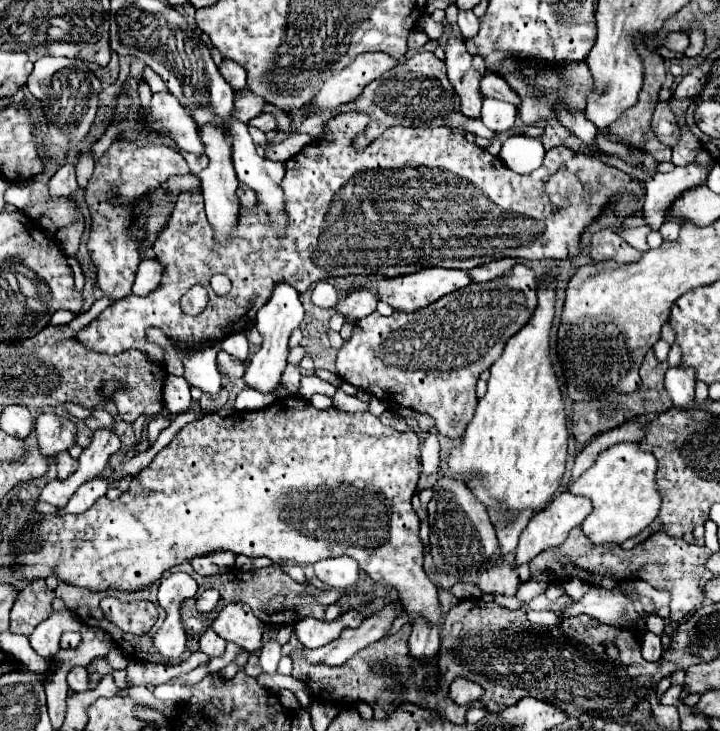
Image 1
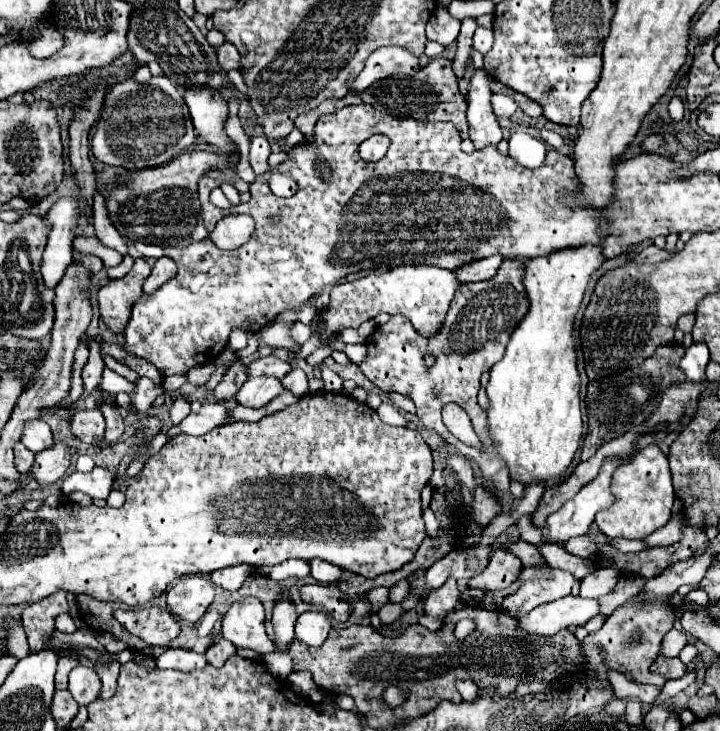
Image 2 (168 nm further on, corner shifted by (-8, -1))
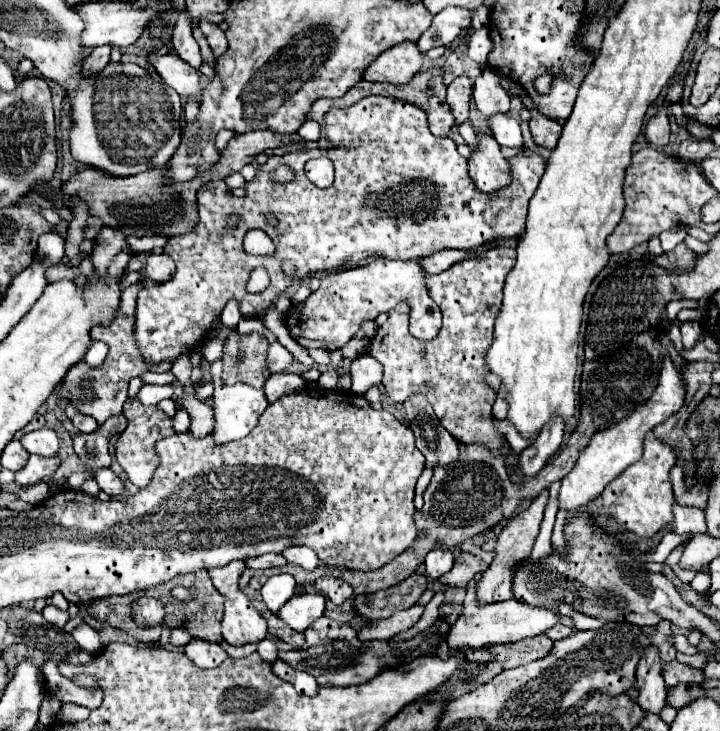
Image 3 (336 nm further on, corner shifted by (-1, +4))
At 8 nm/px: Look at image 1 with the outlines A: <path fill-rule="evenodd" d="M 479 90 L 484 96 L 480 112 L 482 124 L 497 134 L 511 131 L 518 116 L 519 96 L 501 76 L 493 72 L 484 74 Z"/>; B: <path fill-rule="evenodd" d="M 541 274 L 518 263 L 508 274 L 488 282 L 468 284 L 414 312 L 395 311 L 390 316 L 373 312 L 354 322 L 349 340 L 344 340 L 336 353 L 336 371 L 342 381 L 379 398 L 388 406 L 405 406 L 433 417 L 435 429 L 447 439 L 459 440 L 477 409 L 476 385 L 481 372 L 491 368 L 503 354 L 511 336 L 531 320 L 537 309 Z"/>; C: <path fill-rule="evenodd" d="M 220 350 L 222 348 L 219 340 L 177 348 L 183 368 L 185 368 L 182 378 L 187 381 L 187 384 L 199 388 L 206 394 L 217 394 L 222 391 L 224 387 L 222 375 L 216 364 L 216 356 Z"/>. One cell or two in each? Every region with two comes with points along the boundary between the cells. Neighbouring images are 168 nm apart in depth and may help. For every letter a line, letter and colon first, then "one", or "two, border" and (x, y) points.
A: two, border (484, 98), (492, 97), (502, 101), (509, 101), (516, 107)
B: one
C: one

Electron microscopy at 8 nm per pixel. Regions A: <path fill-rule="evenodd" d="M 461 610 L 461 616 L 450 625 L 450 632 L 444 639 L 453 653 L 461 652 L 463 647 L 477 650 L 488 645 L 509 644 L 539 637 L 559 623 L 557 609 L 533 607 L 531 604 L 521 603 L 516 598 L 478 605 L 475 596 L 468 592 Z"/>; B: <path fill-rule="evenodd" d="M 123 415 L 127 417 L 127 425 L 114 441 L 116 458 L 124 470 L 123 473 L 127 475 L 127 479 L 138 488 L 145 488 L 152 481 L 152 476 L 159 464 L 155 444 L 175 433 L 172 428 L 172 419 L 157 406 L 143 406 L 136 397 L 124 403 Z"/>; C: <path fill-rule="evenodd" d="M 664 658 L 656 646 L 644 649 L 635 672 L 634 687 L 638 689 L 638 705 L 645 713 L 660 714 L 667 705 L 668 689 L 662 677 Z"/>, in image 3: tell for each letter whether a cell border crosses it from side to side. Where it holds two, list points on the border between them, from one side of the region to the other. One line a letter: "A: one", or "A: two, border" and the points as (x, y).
A: one
B: one
C: one

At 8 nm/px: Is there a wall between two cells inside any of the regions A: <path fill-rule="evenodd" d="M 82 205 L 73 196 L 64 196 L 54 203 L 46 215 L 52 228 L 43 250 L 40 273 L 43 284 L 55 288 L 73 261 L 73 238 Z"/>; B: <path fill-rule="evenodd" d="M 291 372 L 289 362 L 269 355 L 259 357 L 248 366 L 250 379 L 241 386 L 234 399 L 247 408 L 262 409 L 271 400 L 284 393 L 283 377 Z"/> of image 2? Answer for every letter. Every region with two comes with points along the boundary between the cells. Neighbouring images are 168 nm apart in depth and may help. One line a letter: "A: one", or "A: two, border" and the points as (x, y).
A: one
B: two, border (250, 378), (261, 375), (264, 377), (273, 376), (280, 380)

